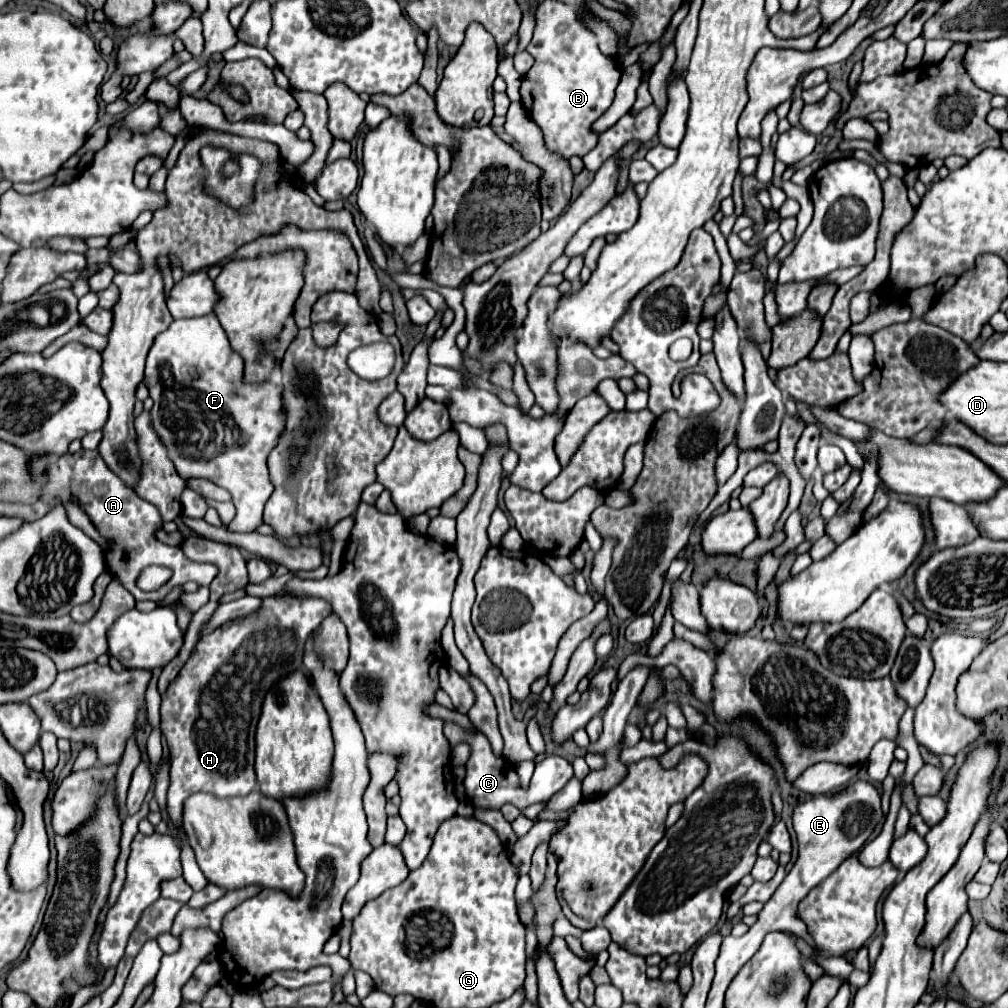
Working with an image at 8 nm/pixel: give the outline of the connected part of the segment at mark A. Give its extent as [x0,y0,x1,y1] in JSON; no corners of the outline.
[43,449,217,601]

